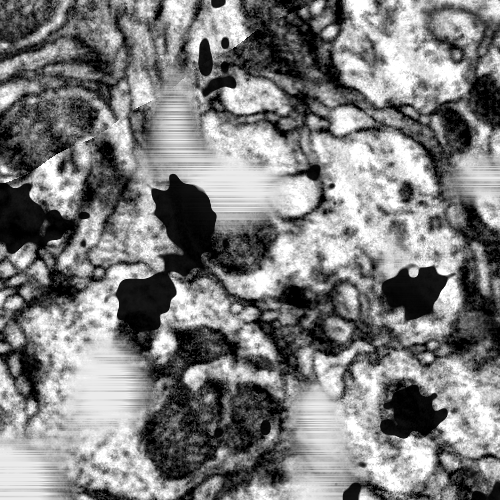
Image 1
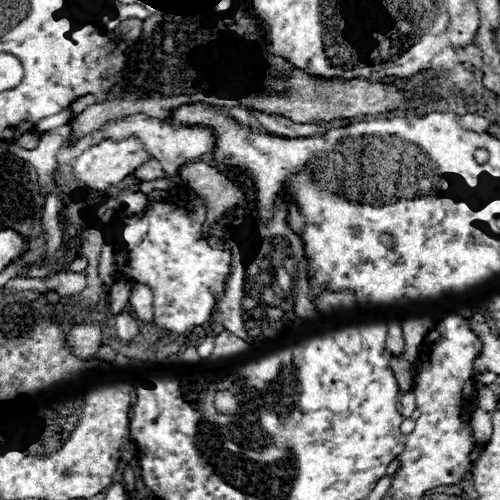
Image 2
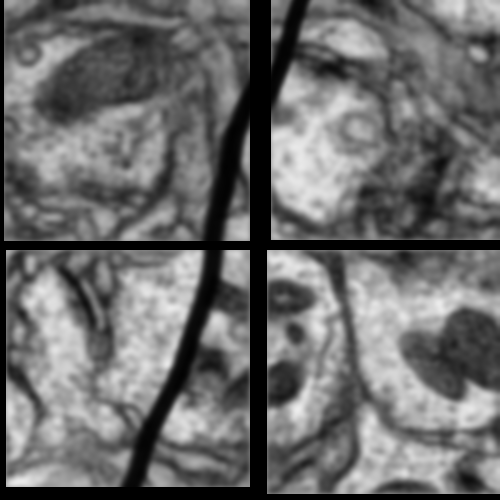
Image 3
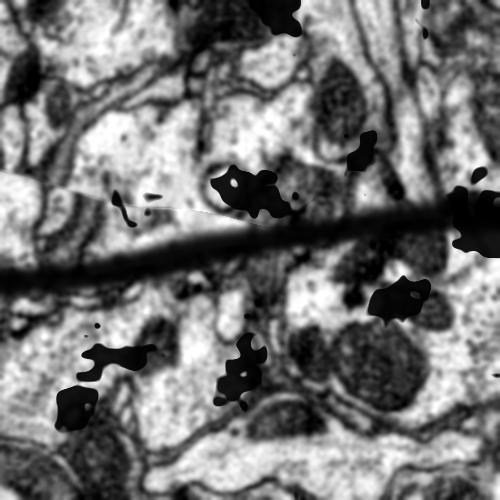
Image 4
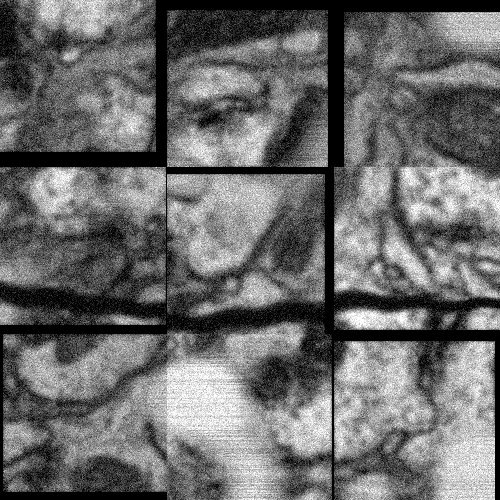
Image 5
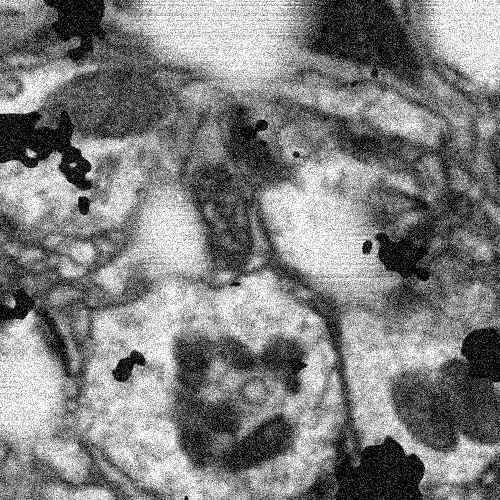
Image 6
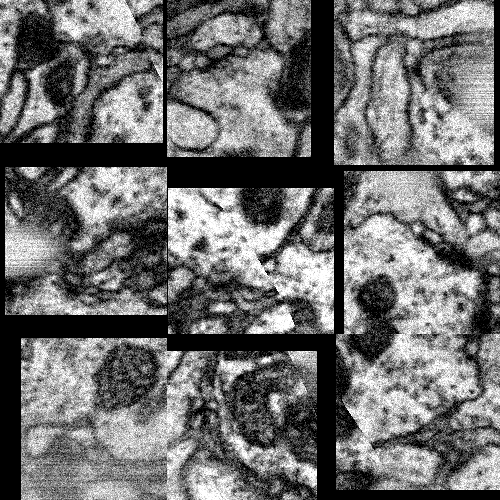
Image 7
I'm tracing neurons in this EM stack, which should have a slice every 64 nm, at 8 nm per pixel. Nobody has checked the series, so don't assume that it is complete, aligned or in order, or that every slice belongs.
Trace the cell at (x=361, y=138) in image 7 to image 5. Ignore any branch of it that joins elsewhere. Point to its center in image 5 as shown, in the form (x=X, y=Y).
(x=311, y=233)

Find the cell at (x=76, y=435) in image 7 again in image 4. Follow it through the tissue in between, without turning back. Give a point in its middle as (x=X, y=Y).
(x=123, y=391)

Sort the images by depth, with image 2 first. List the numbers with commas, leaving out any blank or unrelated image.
2, 6, 3, 5, 7, 1, 4

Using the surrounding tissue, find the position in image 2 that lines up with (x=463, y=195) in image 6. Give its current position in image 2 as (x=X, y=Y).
(x=66, y=237)

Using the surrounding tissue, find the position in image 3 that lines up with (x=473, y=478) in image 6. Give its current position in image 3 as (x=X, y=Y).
(x=487, y=425)

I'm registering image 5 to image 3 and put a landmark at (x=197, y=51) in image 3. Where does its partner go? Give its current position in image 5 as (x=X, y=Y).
(x=385, y=103)

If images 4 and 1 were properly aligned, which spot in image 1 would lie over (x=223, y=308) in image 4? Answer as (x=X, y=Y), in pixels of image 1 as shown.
(x=336, y=375)

